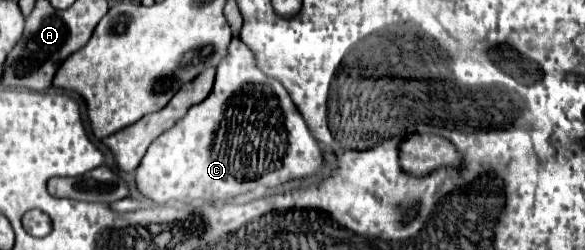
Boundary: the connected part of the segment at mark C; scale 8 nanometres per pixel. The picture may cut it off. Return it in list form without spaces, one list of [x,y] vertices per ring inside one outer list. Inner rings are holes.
[[[233,37],[229,55],[217,67],[209,97],[191,107],[183,119],[149,145],[135,179],[141,195],[155,203],[171,199],[219,201],[247,193],[257,185],[275,187],[295,177],[307,177],[321,165],[321,149],[285,87],[267,77],[257,67],[251,49],[239,37]],[[221,121],[223,135],[219,135]],[[247,173],[253,173],[253,179]]]

